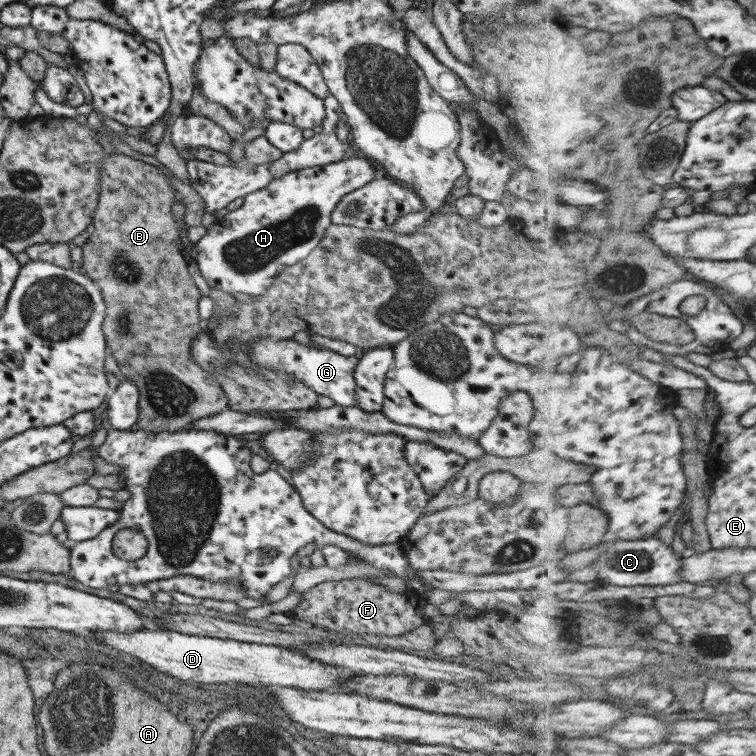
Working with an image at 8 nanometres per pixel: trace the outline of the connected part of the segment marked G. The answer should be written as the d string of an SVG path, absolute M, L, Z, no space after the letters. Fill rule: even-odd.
M260 338L248 344L254 363L266 369L275 369L295 376L300 382L312 388L318 395L332 399L336 406L358 407L354 371L359 355L342 356L338 352L318 348L315 345L299 344L295 340L274 340Z

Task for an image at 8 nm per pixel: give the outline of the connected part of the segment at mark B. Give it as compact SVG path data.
M123 153L110 154L103 161L101 191L95 213L93 214L94 230L92 230L92 233L89 234L86 242L81 246L83 250L81 264L84 273L99 286L106 304L103 332L108 352L116 359L116 363L118 363L118 367L120 367L125 378L130 382L133 382L136 385L136 388L138 388L138 391L140 391L139 417L137 418L136 424L130 428L131 431L140 429L155 433L162 431L170 431L173 433L180 430L188 430L188 428L191 428L191 424L195 423L195 420L218 414L227 409L229 404L228 398L226 398L219 380L211 373L202 369L200 365L194 361L194 357L192 357L192 342L196 340L198 334L204 332L202 328L200 328L201 317L198 313L198 302L201 294L198 287L196 287L196 283L194 283L194 279L192 279L188 273L187 264L189 258L187 257L185 246L180 240L179 230L172 216L171 206L173 205L173 202L175 202L174 191L172 185L170 185L164 172L160 168L144 163L144 161L128 157Z

